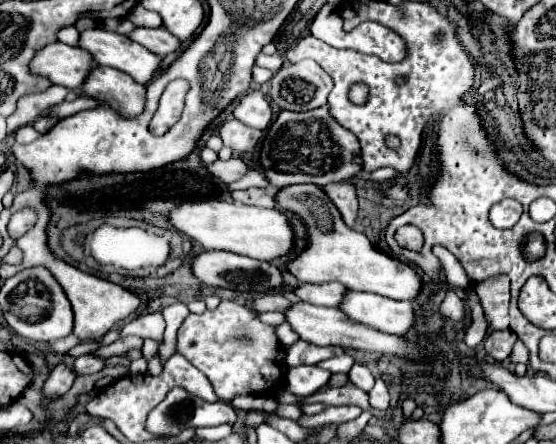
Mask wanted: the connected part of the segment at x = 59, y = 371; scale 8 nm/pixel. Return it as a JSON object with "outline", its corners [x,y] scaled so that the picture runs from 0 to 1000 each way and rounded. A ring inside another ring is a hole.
{"outline":[[[104,820],[94,829],[86,856],[79,860],[79,887],[83,887],[83,901],[90,901],[94,892],[112,892],[126,878],[129,860],[137,851],[137,838],[129,829],[122,829],[119,820]]]}

